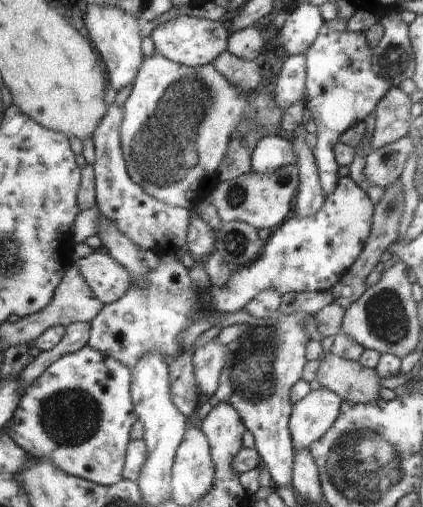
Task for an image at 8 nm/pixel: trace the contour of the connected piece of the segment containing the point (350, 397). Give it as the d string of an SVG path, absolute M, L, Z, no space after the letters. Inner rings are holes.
M333 353L319 359L316 379L320 387L330 389L342 401L371 403L379 397L380 377L373 369L363 367L358 360L351 361Z

